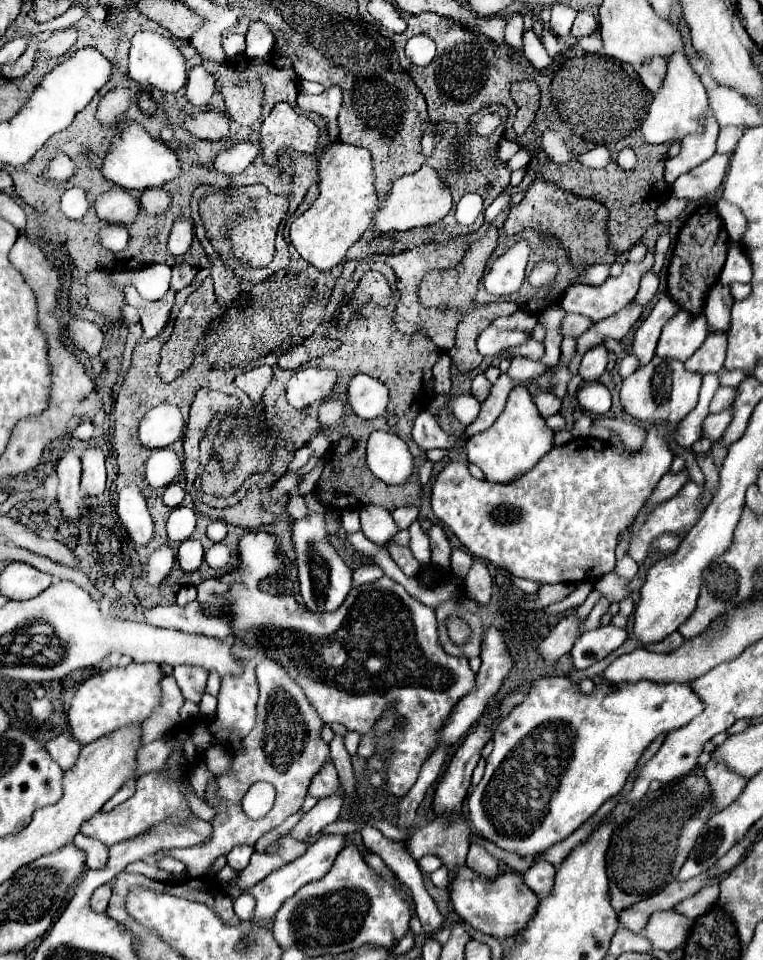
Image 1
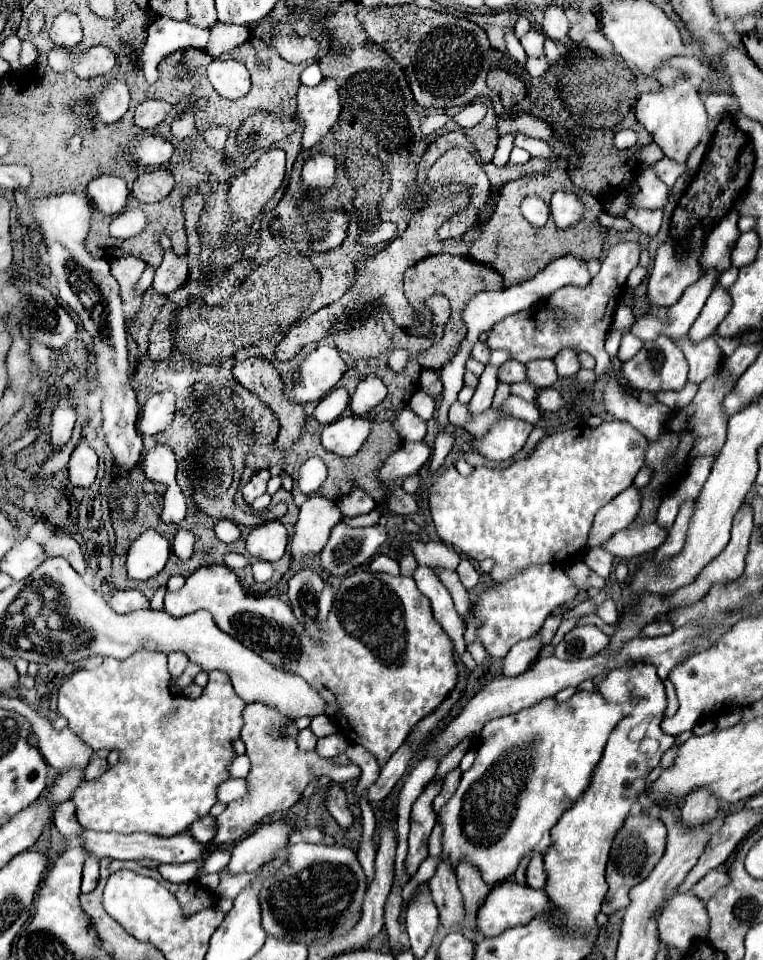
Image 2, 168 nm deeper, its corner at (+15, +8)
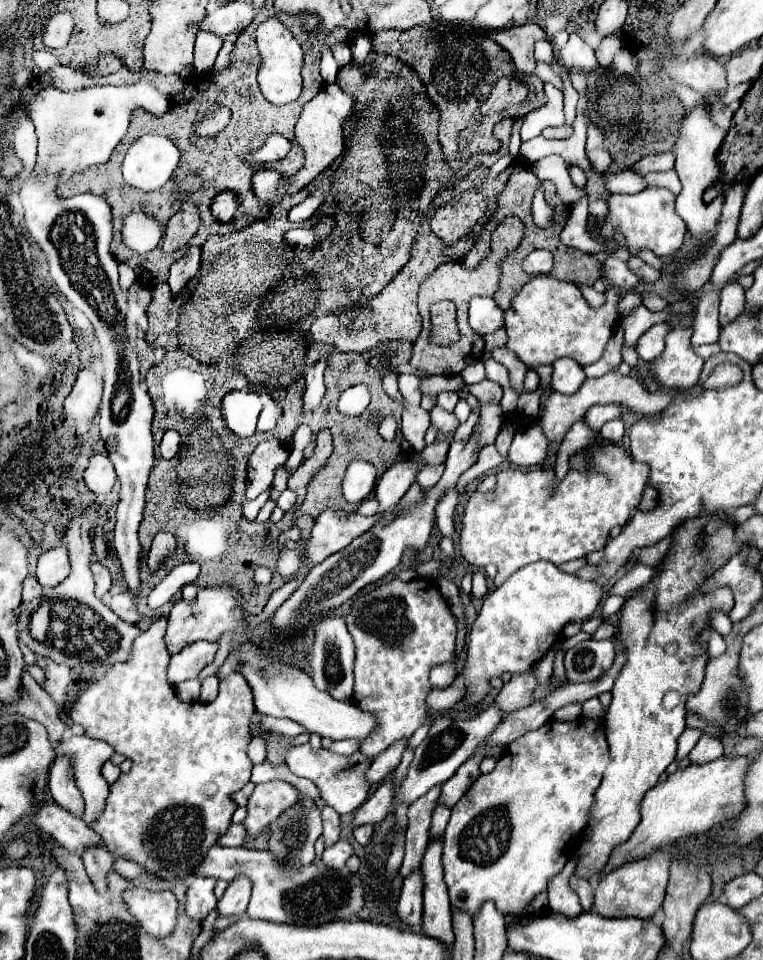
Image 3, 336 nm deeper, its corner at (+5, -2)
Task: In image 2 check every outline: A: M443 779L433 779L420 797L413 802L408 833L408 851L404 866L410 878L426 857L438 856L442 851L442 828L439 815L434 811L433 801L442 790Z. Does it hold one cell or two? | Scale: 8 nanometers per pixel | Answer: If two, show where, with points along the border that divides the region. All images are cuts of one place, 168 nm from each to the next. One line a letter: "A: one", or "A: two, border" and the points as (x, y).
A: two, border (437, 821), (433, 825), (428, 839), (427, 848), (429, 855)

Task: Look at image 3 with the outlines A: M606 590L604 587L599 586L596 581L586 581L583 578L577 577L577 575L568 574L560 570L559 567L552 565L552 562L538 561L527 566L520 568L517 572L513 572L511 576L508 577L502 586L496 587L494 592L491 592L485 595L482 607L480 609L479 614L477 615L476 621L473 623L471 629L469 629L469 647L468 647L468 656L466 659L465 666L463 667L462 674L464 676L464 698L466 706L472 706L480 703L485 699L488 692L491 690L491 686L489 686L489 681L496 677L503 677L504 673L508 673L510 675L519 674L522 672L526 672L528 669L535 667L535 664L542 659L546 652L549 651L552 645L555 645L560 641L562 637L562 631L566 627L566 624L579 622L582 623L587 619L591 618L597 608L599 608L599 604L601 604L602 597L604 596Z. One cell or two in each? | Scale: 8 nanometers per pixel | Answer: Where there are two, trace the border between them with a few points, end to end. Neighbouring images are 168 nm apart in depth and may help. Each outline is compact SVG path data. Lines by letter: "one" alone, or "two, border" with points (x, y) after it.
A: one

